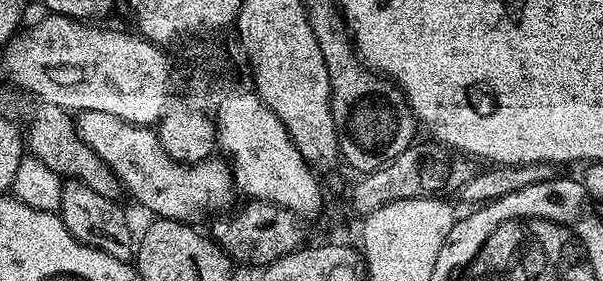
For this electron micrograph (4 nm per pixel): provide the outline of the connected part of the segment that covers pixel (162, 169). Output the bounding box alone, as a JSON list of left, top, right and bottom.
[74,111,233,221]

